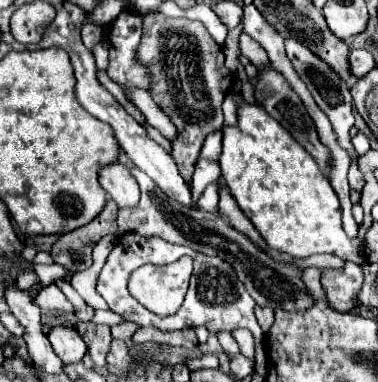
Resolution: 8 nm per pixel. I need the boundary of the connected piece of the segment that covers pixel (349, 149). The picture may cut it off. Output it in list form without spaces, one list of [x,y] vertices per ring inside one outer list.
[[[288,39],[286,41],[286,53],[288,53],[288,59],[292,61],[296,73],[300,73],[300,77],[304,79],[304,83],[308,85],[316,105],[328,115],[332,127],[334,127],[334,133],[336,133],[336,139],[340,143],[340,147],[350,155],[352,161],[358,159],[358,153],[352,145],[352,139],[350,139],[350,127],[354,125],[354,115],[352,115],[352,95],[350,95],[350,89],[348,85],[344,85],[344,81],[340,81],[340,77],[336,77],[336,73],[332,73],[332,69],[328,69],[328,65],[324,65],[324,61],[320,61],[306,45],[300,45],[298,41],[292,41]]]

